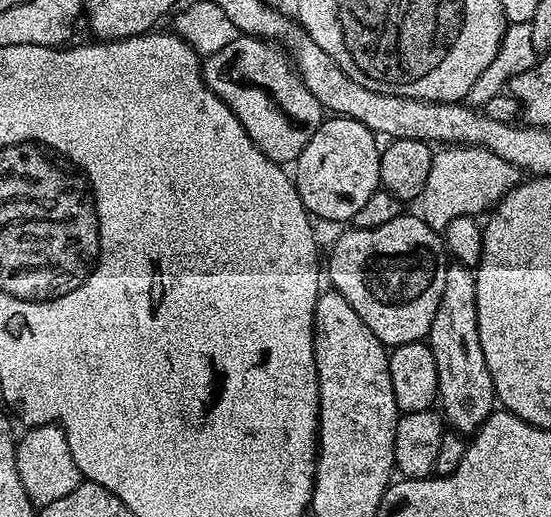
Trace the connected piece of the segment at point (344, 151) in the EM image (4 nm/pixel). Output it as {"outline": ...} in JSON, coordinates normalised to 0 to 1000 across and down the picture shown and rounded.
{"outline":[[[599,224],[584,232],[583,244],[564,261],[557,284],[539,302],[535,313],[535,356],[543,369],[543,385],[550,385],[554,406],[570,422],[584,420],[590,427],[639,429],[644,408],[655,406],[659,393],[673,385],[673,377],[690,360],[688,308],[691,288],[684,280],[686,267],[659,238],[635,226]]]}

